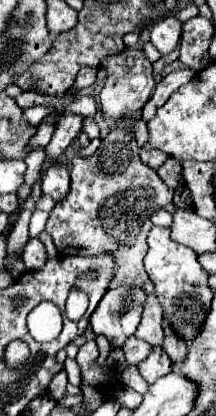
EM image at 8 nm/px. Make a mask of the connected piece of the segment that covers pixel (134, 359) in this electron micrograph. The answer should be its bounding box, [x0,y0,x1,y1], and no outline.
[121,336,153,364]

